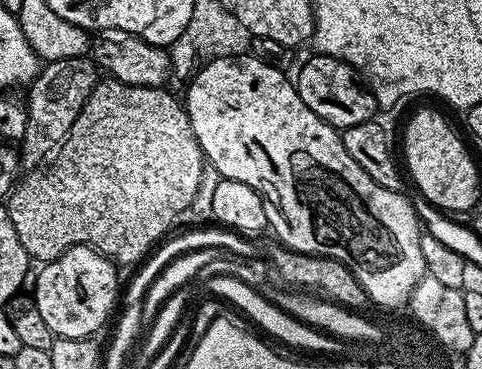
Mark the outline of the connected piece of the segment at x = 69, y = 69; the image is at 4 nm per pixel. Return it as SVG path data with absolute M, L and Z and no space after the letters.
M71 57L59 61L48 63L41 71L36 80L30 85L29 104L27 103L26 112L28 114L27 129L24 136L19 142L19 164L24 171L33 171L34 168L40 167L49 155L54 153L56 146L61 143L74 125L75 118L80 114L83 106L94 85L99 79L99 67L92 57Z

